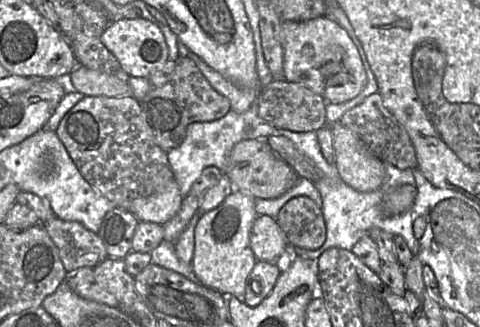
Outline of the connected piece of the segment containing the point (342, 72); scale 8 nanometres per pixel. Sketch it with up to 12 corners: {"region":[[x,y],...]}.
{"region":[[329,17],[282,21],[284,79],[327,103],[366,86],[356,45]]}

